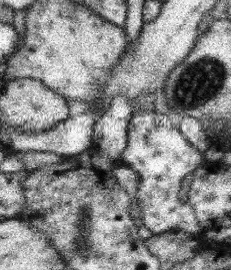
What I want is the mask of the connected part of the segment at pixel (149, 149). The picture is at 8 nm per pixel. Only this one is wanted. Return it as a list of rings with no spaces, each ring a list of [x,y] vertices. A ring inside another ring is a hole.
[[[161,107],[153,111],[133,111],[127,125],[127,145],[122,150],[119,158],[122,166],[132,169],[139,178],[139,185],[135,194],[135,201],[141,210],[143,226],[151,231],[152,235],[158,235],[172,230],[181,230],[187,234],[188,238],[199,237],[204,230],[198,226],[193,210],[189,207],[188,201],[181,202],[178,198],[180,183],[188,173],[194,172],[196,168],[202,166],[203,155],[198,150],[191,147],[186,138],[178,131],[175,119]]]

